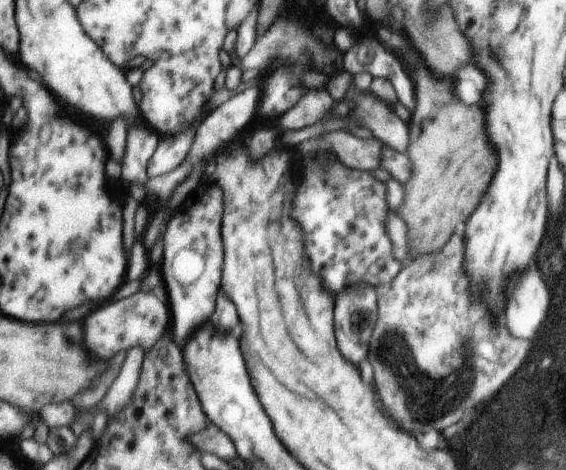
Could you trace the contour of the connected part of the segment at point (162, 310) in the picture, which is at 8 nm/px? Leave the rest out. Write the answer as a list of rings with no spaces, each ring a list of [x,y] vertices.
[[[154,292],[154,294],[134,294],[130,298],[124,298],[122,302],[116,302],[108,308],[98,310],[92,314],[86,322],[86,348],[90,350],[92,356],[100,360],[112,360],[116,352],[130,350],[134,346],[144,346],[154,348],[156,340],[168,330],[170,322],[170,310],[168,304]]]

